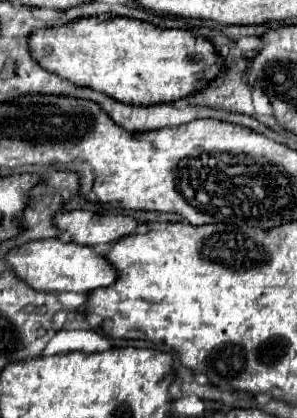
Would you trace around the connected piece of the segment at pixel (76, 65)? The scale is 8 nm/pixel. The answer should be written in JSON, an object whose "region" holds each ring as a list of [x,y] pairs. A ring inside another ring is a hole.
{"region":[[[122,16],[76,18],[62,26],[36,28],[32,30],[32,34],[28,34],[28,48],[32,60],[38,62],[44,70],[58,74],[60,78],[70,80],[76,86],[88,86],[124,104],[136,104],[136,106],[150,106],[156,102],[176,102],[180,98],[186,98],[188,94],[204,88],[206,80],[212,82],[222,68],[220,56],[216,56],[214,46],[206,38],[194,36],[186,30],[164,30],[150,22]]]}

